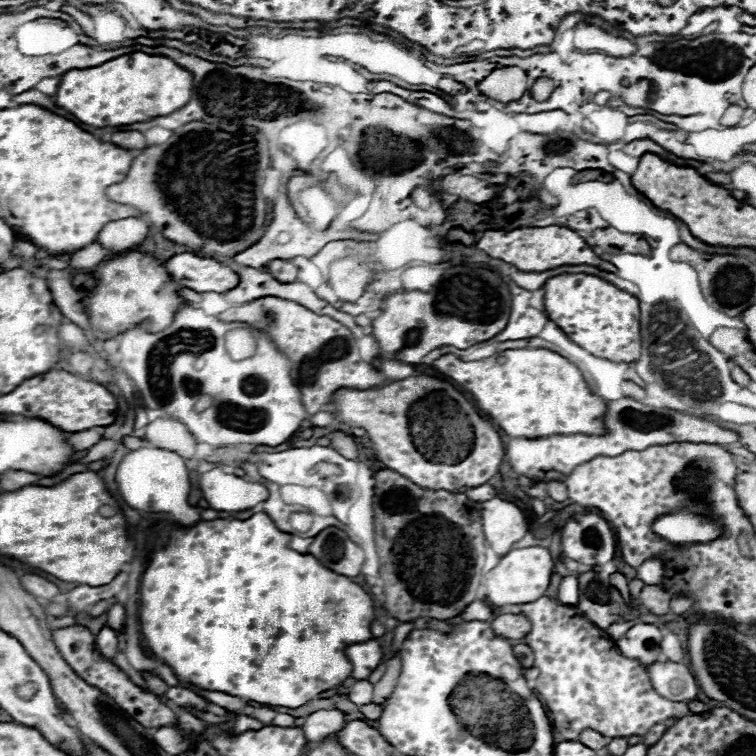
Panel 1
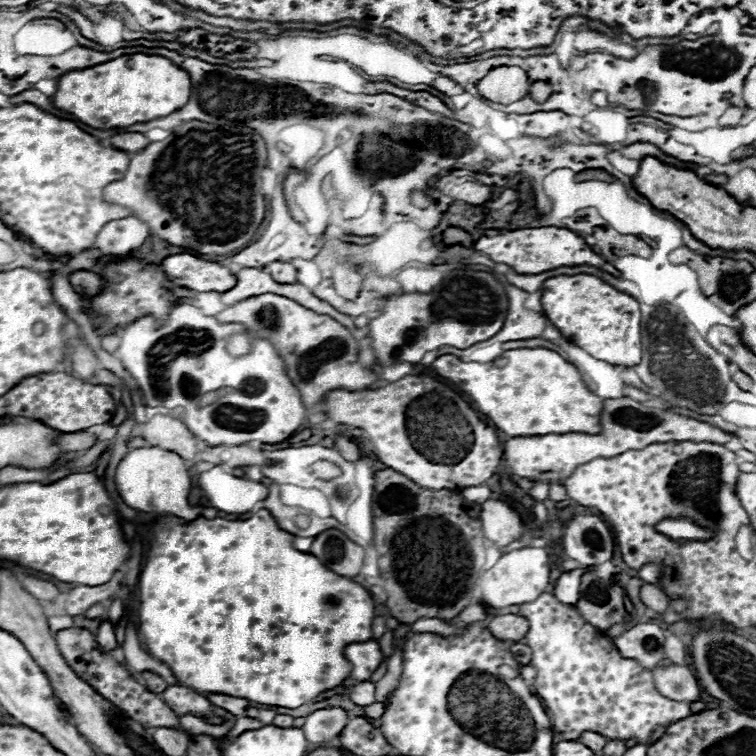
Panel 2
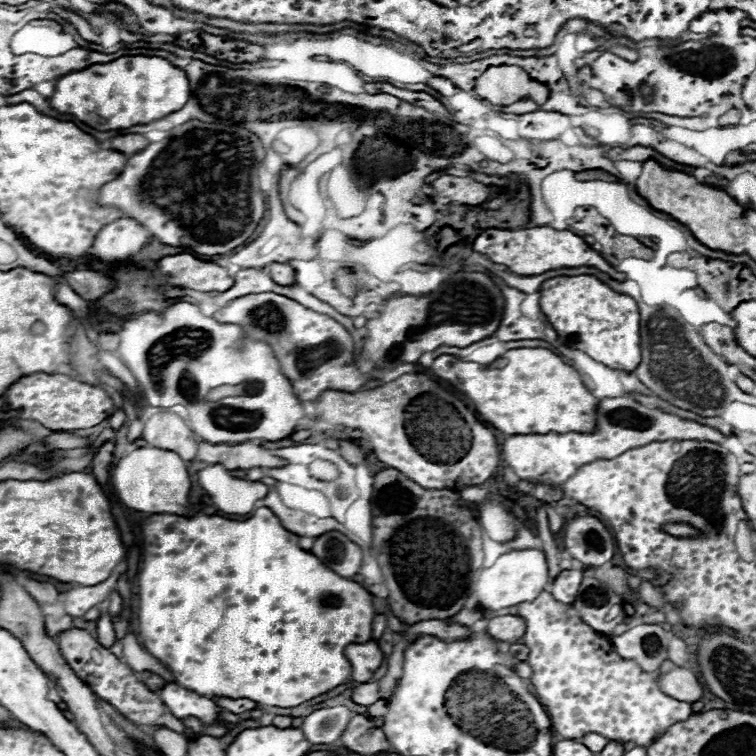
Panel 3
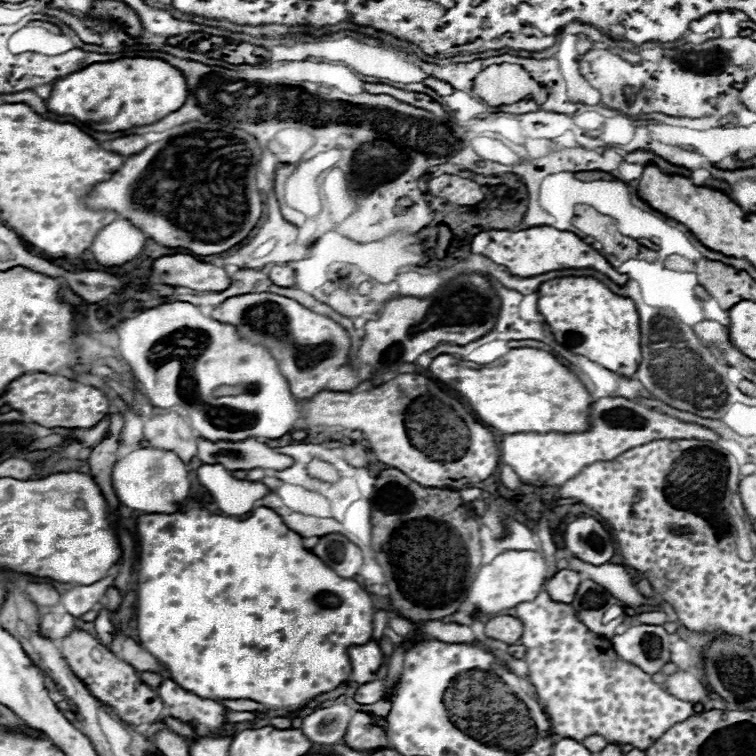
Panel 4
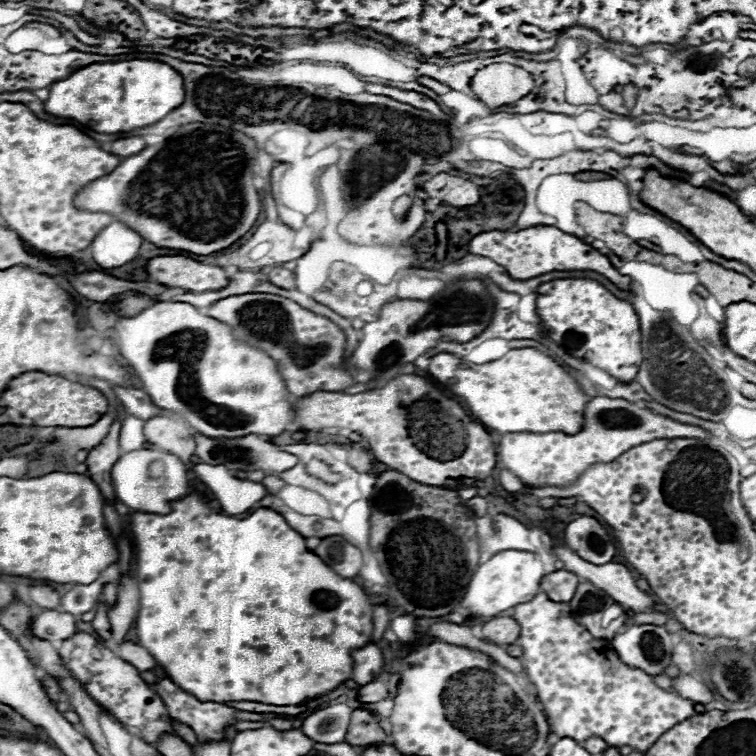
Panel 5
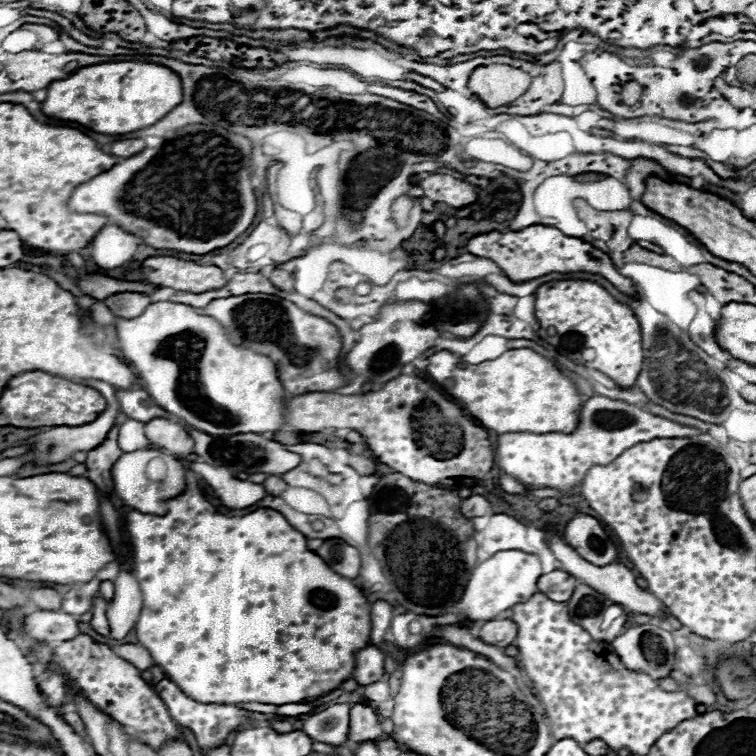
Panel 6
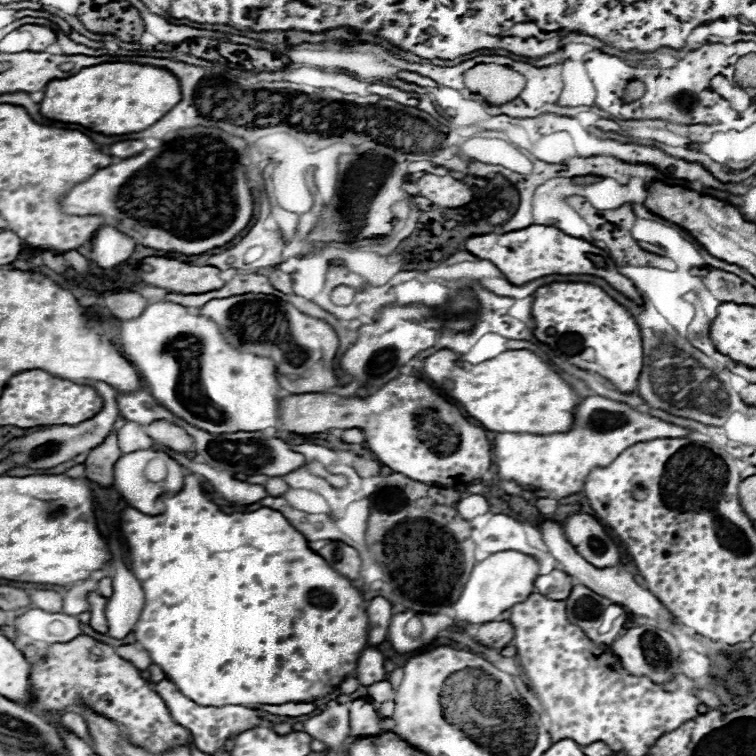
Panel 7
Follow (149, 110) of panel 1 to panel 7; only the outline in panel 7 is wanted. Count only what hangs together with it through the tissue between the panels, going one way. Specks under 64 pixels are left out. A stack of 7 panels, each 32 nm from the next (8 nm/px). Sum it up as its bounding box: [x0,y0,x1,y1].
[40,62,180,136]

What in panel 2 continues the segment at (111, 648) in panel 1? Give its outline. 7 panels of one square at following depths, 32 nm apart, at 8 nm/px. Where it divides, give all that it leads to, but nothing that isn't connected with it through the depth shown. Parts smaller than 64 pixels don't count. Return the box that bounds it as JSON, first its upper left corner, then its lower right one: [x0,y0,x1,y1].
[96,618,116,650]

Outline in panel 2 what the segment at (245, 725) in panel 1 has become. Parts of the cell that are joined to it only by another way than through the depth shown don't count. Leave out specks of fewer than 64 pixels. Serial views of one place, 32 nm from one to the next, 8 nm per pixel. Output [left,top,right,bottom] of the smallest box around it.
[224,716,262,742]

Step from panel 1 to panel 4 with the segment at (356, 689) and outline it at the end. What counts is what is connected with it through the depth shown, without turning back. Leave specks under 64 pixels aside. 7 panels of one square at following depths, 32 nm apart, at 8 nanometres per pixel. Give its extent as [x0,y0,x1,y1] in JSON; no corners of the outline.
[354,680,386,704]

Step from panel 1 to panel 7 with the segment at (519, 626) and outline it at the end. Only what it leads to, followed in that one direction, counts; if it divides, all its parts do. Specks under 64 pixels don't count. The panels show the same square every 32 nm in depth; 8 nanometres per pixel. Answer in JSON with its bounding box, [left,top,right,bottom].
[474,622,514,648]

